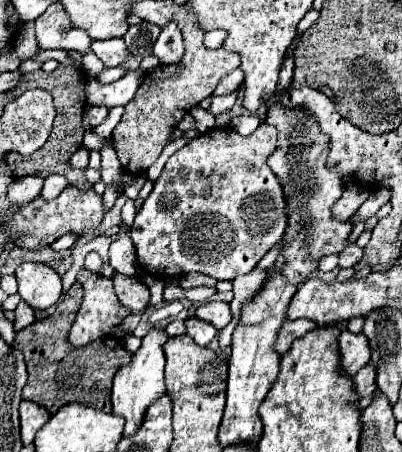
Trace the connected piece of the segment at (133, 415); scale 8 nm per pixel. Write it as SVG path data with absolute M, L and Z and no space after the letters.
M152 328L142 338L142 346L132 356L132 360L126 366L122 366L114 376L112 408L114 408L114 414L120 414L126 418L124 436L136 434L136 430L140 428L140 424L144 420L144 410L148 408L148 404L152 404L166 392L166 386L164 386L164 362L166 360L164 360L164 348L162 348L166 344L166 340L168 340L168 334L164 330Z

